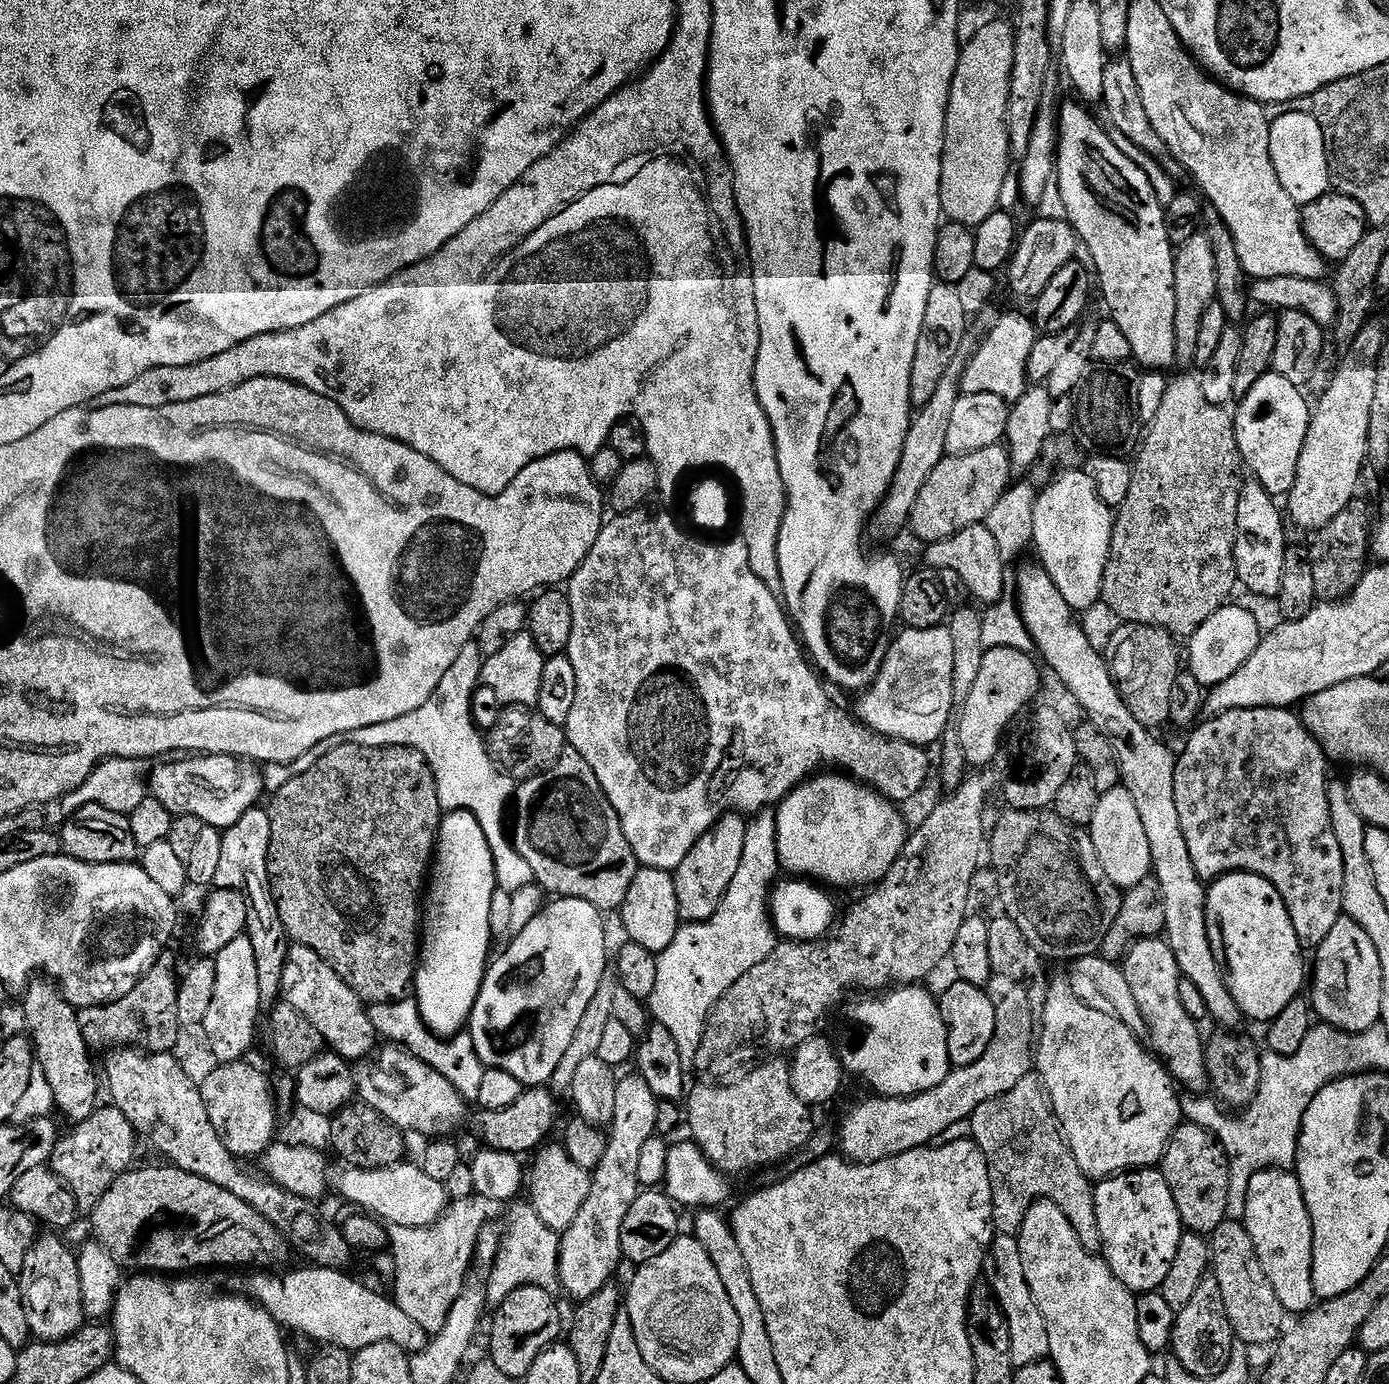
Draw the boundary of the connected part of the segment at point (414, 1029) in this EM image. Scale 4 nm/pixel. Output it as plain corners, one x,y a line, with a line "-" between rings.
407,996
394,1003
376,1003
369,1005
368,1017
374,1024
377,1033
393,1045
405,1047
408,1052
425,1061
432,1069
437,1070
451,1085
462,1094
465,1100
475,1102
485,1073
485,1065
478,1056
473,1039
469,1033
442,1039
426,1027
421,1018
420,1008
415,997

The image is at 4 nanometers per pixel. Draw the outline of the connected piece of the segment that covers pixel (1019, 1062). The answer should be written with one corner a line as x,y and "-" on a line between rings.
1012,986
996,1005
994,1038
986,1046
986,1054
970,1066
952,1068
948,1077
938,1086
913,1096
878,1096
856,1104
844,1116
838,1132
838,1148
847,1159
858,1164
873,1164
898,1154
906,1154
915,1148
931,1145
942,1130
954,1126
954,1122
969,1119
982,1102
998,1098
1034,1068
1034,1016
1028,1009
1028,996
1020,986

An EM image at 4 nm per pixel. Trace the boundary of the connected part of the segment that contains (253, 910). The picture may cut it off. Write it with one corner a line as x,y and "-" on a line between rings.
260,806
246,810
246,814
242,814
234,826
223,829
222,855
218,862
218,874
214,874
214,885
216,888
241,892
248,903
246,935
254,946
254,959
258,961
258,994
261,1005
271,1010
281,999
282,970
286,970
290,941
272,896
272,884
268,881
269,854
270,818
267,811

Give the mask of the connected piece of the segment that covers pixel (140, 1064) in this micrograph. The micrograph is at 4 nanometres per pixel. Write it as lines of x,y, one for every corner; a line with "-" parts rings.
120,1046
105,1056
106,1064
102,1070
106,1072
111,1103
121,1110
143,1139
148,1138
158,1151
170,1159
167,1161
187,1173
206,1178
249,1203
263,1218
274,1224
297,1253
300,1251
308,1259
305,1261
309,1265
341,1270
349,1267
347,1264
354,1256
353,1248
346,1242
343,1231
337,1225
335,1228
316,1209
313,1201
290,1194
259,1171
256,1173
243,1168
240,1165
243,1163
230,1154
210,1121
199,1085
186,1075
173,1053

